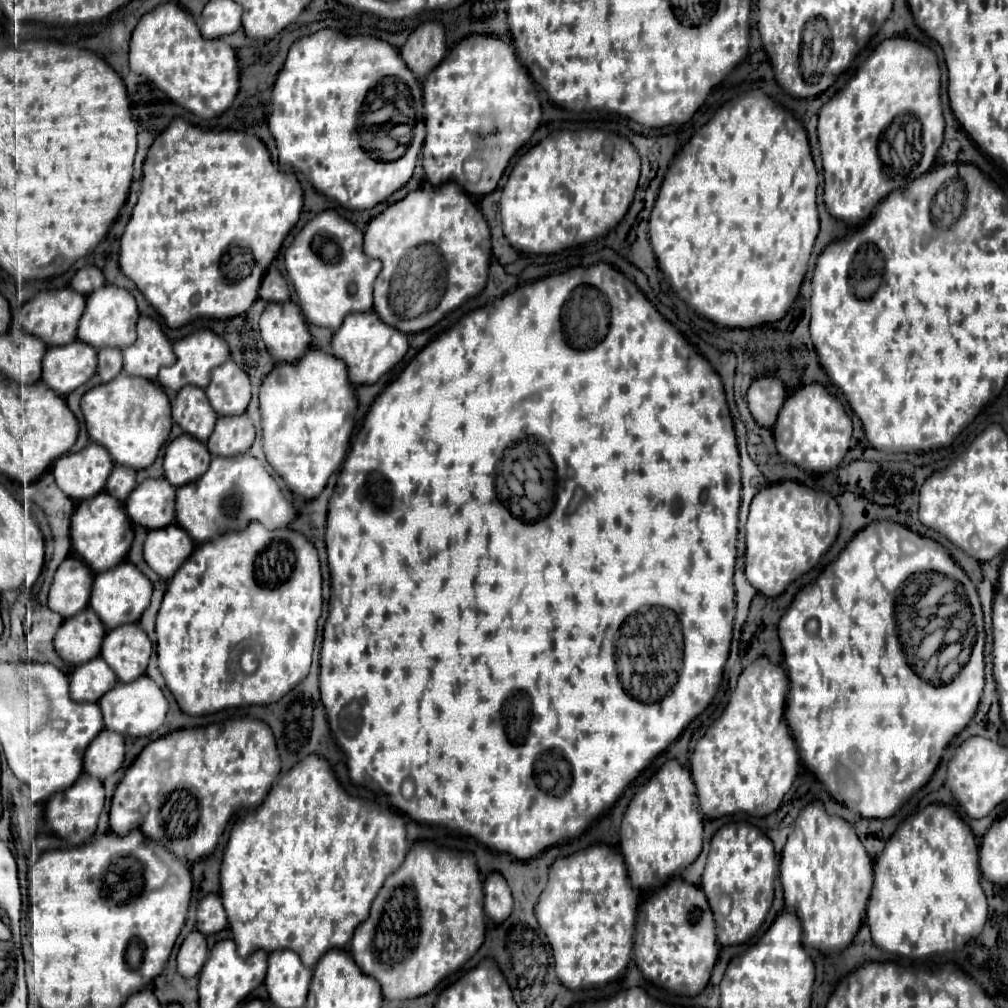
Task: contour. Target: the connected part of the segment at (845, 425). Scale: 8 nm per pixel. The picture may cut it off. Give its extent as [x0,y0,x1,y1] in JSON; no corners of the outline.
[773,382,851,472]

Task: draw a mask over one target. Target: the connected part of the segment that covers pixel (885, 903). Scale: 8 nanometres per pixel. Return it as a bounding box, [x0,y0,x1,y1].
[867,804,987,960]

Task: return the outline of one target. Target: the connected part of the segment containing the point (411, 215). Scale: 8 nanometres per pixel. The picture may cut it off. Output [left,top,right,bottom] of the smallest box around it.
[363,182,491,334]

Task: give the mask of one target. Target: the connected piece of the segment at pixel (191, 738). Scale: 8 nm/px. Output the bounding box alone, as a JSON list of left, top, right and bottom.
[111,720,279,860]

